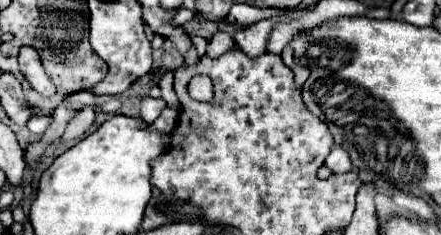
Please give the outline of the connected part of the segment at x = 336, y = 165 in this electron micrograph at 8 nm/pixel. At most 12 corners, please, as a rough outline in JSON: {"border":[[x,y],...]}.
{"border":[[332,147],[326,165],[334,173],[350,173],[352,161],[342,147]]}

